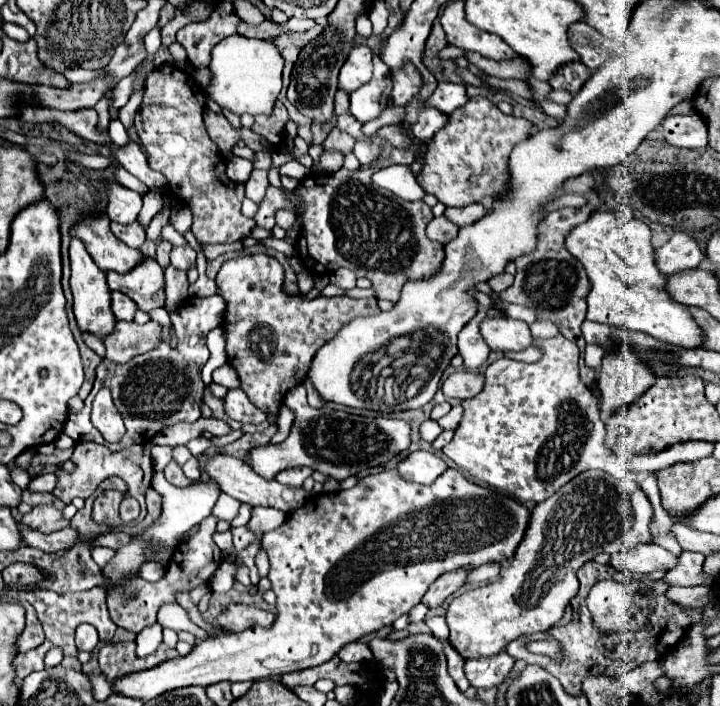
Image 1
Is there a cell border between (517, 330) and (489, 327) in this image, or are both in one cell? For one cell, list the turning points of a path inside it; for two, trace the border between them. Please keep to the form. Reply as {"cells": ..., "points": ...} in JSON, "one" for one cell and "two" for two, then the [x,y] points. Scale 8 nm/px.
{"cells":"one","points":[[495,336]]}

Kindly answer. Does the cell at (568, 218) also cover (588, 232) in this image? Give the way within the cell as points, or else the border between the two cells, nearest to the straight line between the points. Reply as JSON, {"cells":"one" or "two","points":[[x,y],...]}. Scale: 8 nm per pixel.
{"cells":"two","points":[[592,287],[585,266],[567,251],[565,241],[569,233],[577,225],[587,222],[587,219],[590,219],[595,211],[600,210]]}

